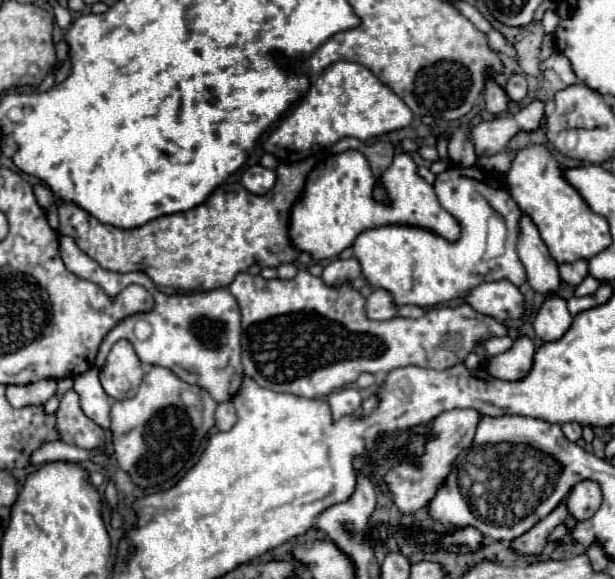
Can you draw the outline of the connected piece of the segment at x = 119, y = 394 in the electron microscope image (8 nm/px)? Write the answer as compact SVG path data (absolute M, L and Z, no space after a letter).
M120 339L110 349L106 363L100 369L100 383L104 391L116 401L134 397L138 393L142 377L144 377L142 361L138 359L132 343Z

